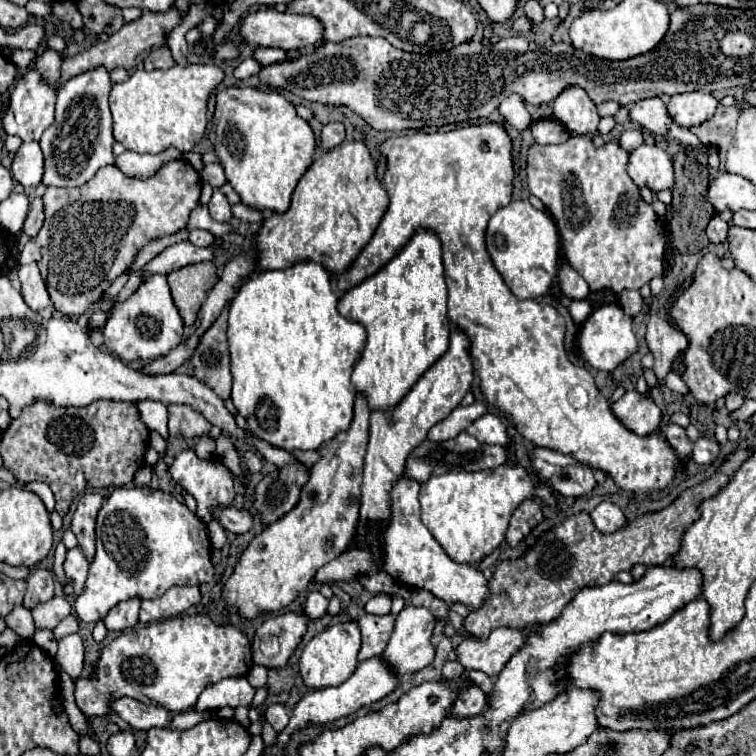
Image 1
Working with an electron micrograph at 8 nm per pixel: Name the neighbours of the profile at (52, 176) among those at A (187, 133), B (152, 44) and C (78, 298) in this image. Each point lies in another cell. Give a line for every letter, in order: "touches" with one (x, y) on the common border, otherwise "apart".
A: touches (110, 113)
B: touches (84, 72)
C: touches (80, 184)

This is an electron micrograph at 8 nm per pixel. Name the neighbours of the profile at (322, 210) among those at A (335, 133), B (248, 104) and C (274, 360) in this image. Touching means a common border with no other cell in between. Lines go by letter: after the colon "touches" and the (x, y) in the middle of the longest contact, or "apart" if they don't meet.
A: touches (334, 146)
B: touches (293, 191)
C: touches (296, 262)

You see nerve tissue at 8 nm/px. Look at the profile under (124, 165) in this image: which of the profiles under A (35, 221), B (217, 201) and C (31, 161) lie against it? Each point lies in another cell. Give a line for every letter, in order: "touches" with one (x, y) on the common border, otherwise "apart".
A: apart
B: apart
C: apart

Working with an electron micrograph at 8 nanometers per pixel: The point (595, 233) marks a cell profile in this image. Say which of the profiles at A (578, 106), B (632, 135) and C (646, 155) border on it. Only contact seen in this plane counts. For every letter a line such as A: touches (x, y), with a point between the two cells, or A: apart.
A: touches (580, 134)
B: touches (621, 147)
C: touches (628, 174)

